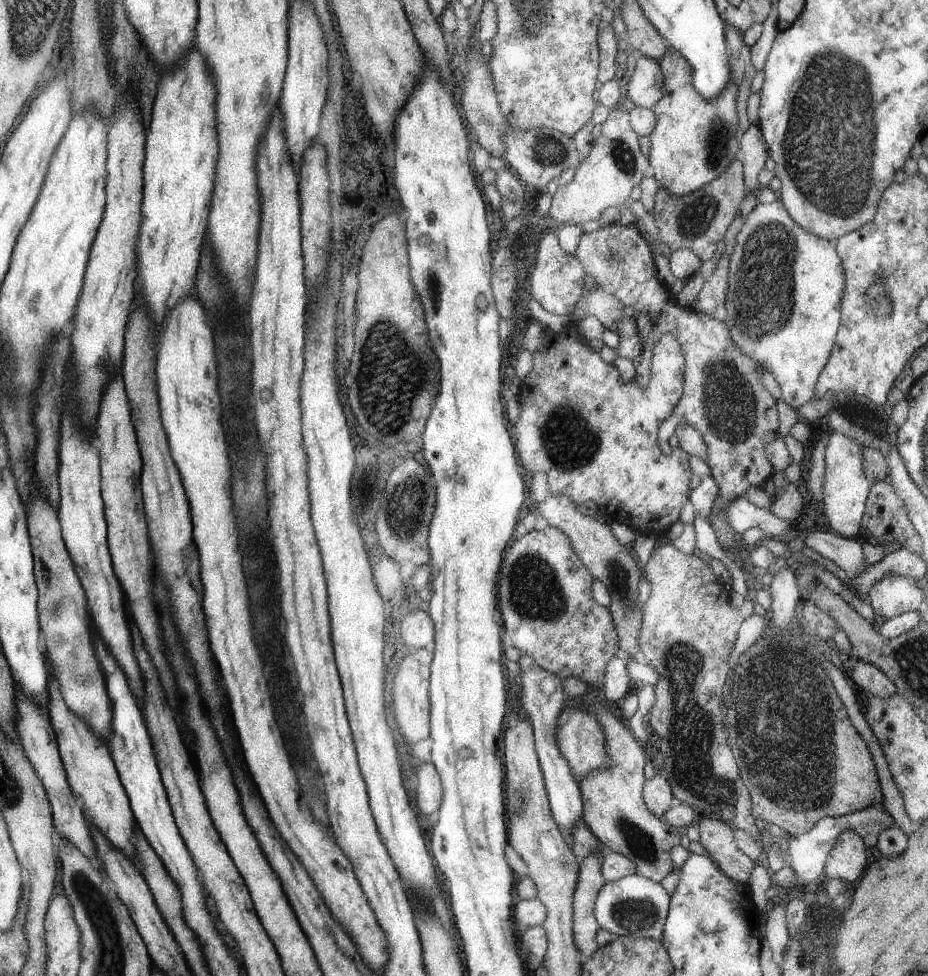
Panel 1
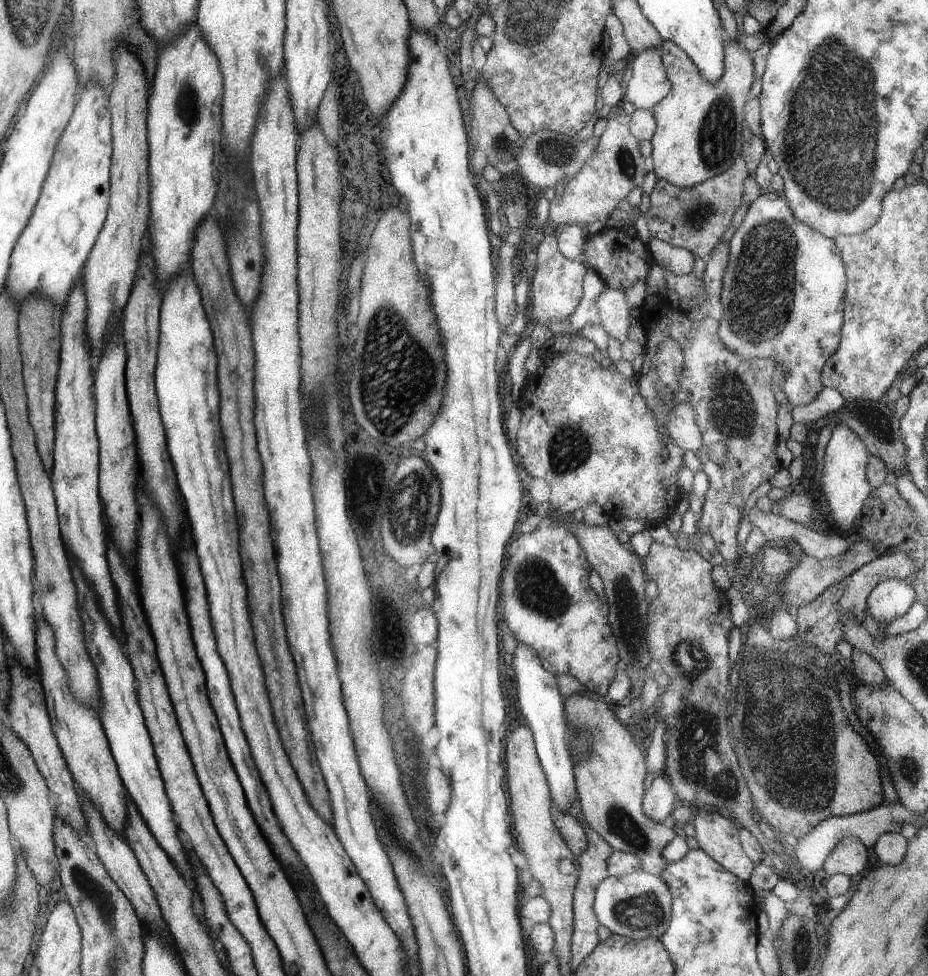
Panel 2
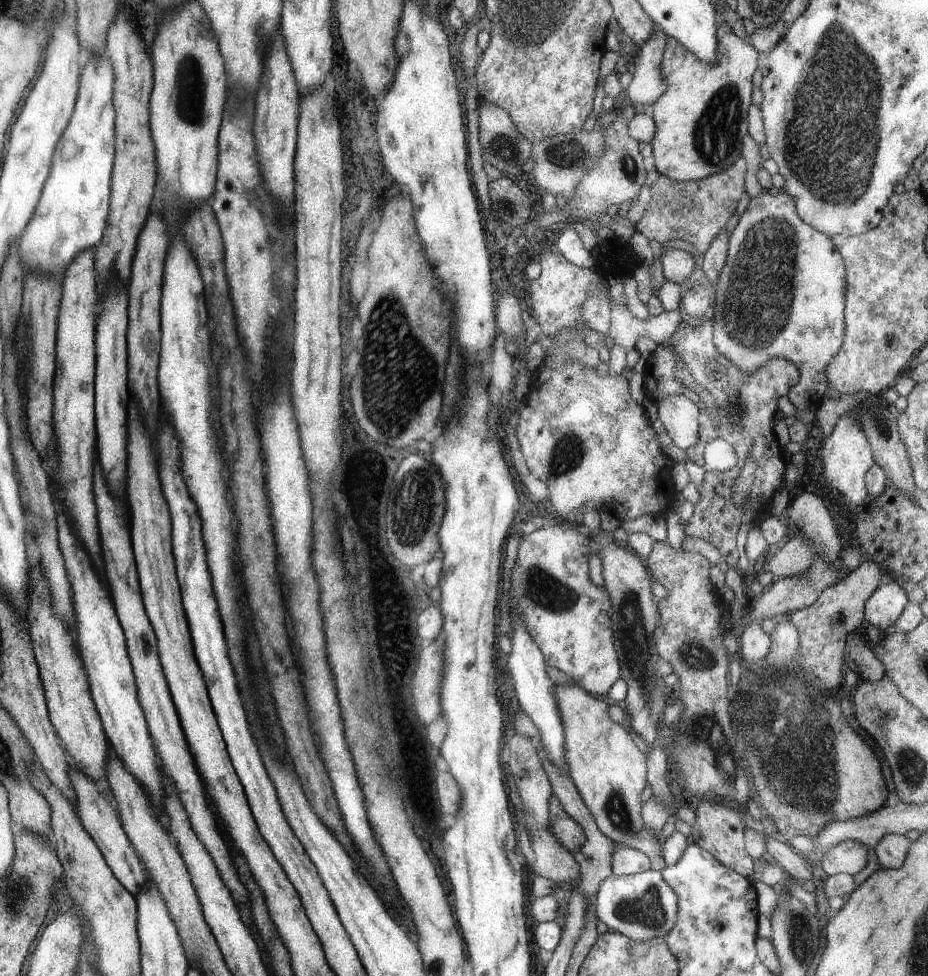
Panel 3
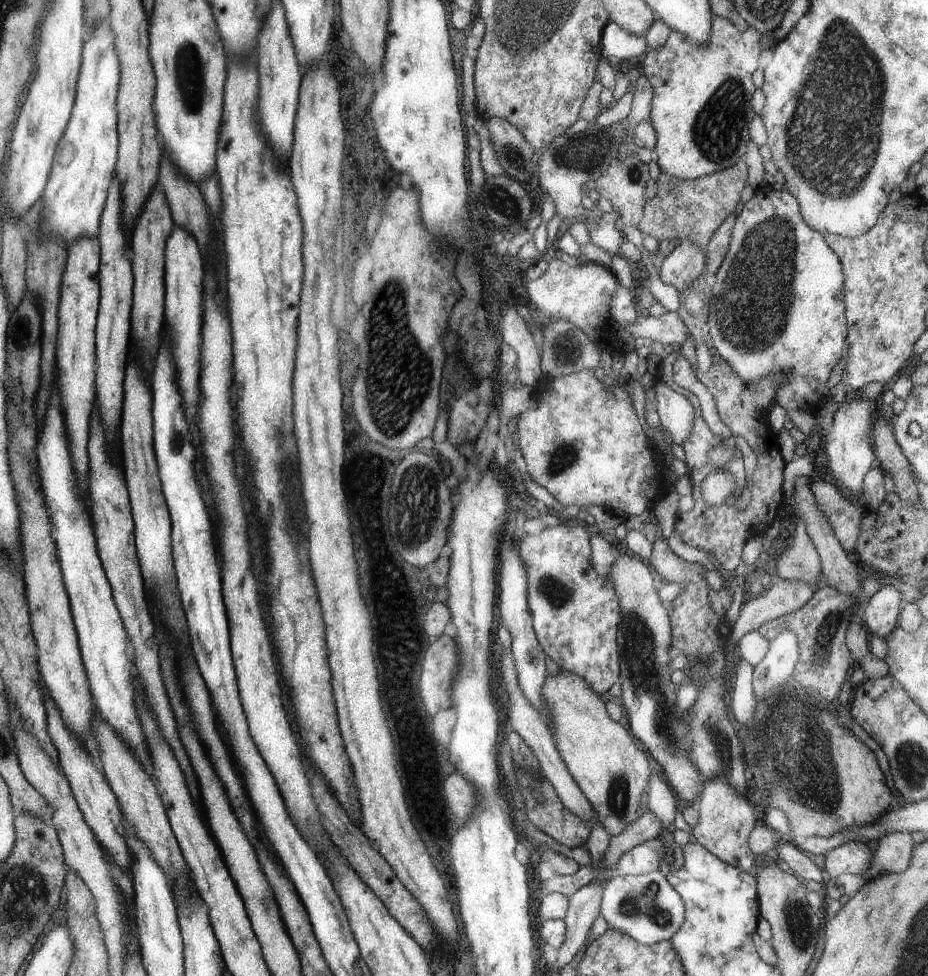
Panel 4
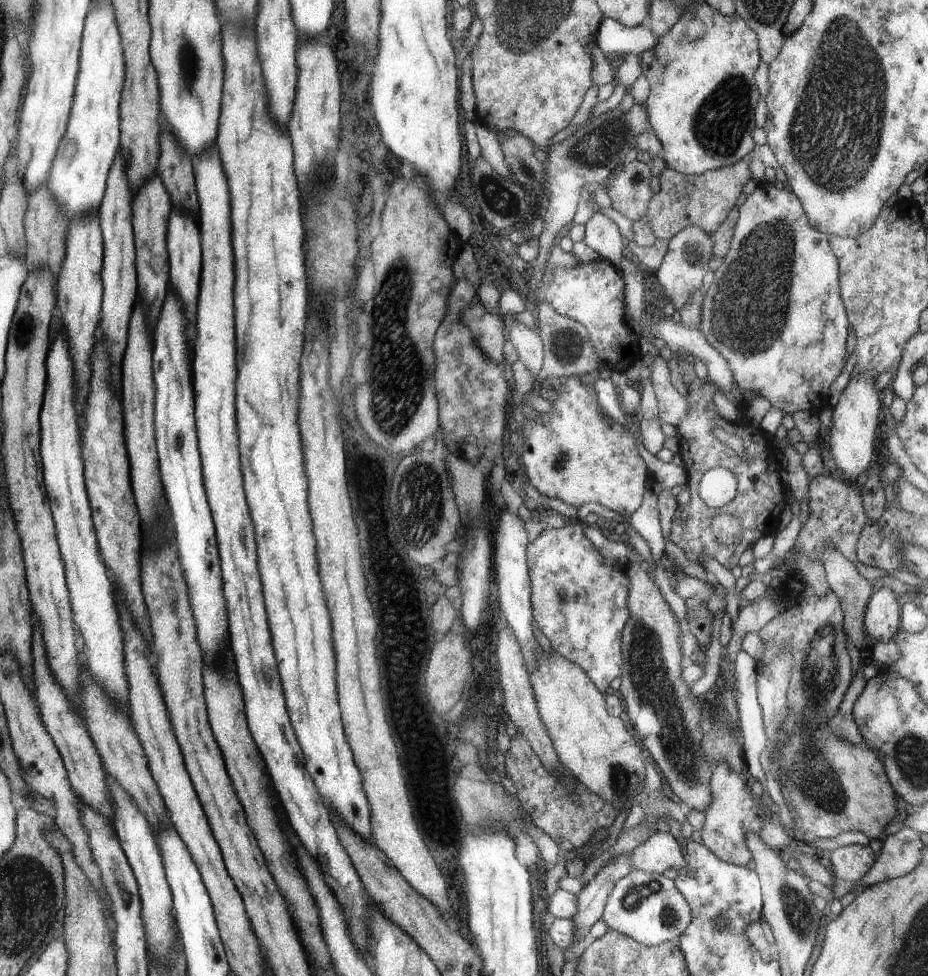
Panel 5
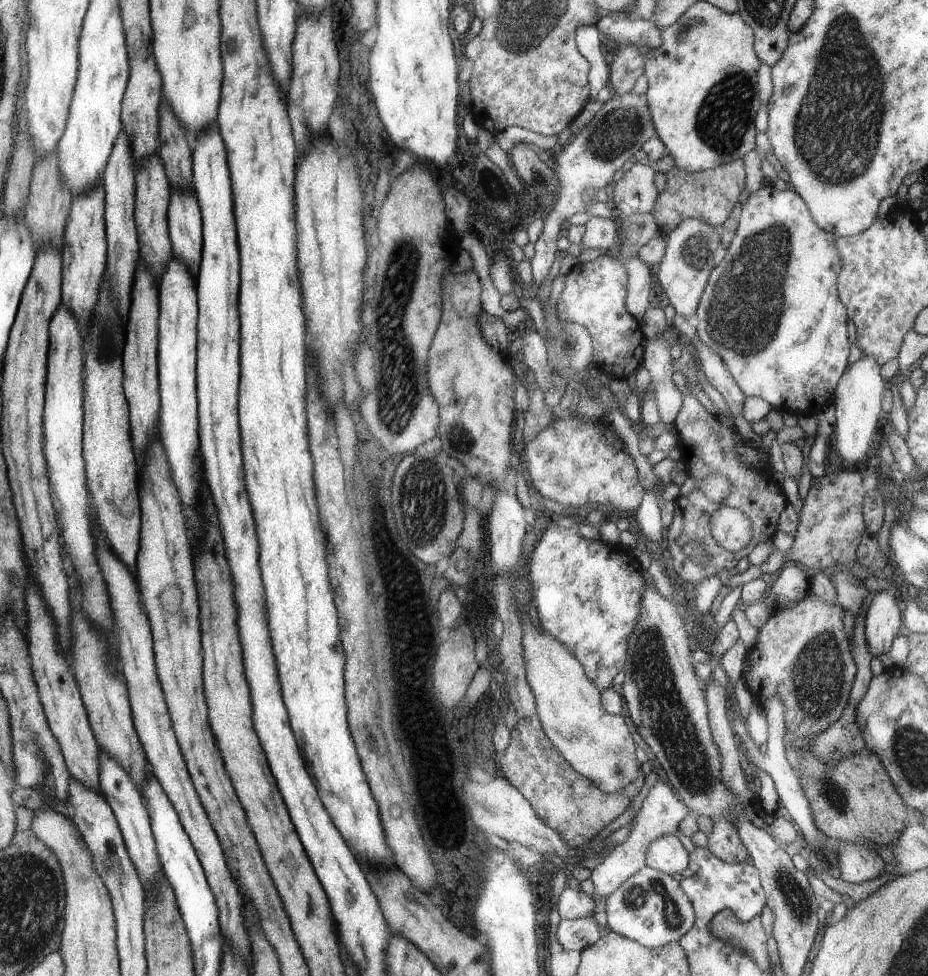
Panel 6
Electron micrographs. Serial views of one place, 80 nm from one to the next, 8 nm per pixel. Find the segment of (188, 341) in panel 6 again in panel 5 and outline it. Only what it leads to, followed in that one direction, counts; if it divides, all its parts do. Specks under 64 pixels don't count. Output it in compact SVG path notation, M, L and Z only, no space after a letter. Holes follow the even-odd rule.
M169 290L163 300L162 312L153 330L153 378L154 378L154 422L155 444L159 448L159 472L163 472L163 488L167 488L167 504L171 510L171 520L175 528L175 542L179 552L181 570L185 576L187 592L191 592L191 608L195 608L195 624L199 624L199 648L203 648L203 662L215 660L219 656L223 642L227 638L227 614L225 602L221 596L221 574L219 574L219 558L217 544L213 534L213 520L207 508L207 498L203 492L203 476L201 476L201 460L195 436L195 418L193 418L193 388L191 388L191 348L187 346L187 320L183 312L179 296Z

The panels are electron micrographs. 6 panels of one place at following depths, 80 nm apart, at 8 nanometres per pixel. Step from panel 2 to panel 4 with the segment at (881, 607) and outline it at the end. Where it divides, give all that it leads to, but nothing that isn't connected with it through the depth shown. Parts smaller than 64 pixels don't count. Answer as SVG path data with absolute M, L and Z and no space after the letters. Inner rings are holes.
M881 586L862 608L863 625L869 634L887 639L898 625L901 598L895 586Z

